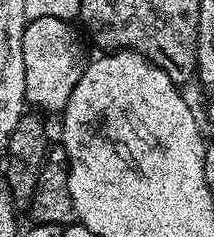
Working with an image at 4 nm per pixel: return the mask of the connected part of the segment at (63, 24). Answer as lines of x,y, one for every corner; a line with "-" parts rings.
36,18
30,20
24,32
24,68
25,68
25,94
29,105
38,108
61,113
66,108
68,98
71,97
72,90
75,89
76,83
83,76
83,70
86,69
88,63
88,55
82,42
81,33
76,32
74,24
58,18

